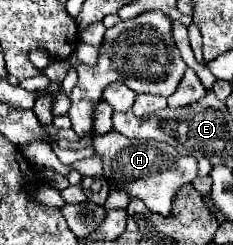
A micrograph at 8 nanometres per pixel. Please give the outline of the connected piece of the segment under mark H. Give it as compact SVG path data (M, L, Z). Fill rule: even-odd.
M111 130L103 136L95 136L93 146L103 160L105 178L109 184L127 190L129 196L141 198L151 212L157 212L161 216L171 214L177 190L185 184L191 184L199 174L197 160L193 156L181 156L177 150L173 150L173 146L165 142L129 140L117 130Z

